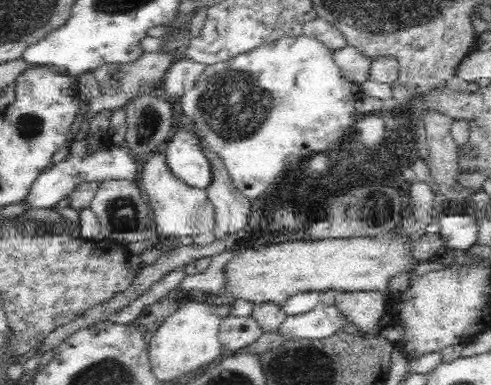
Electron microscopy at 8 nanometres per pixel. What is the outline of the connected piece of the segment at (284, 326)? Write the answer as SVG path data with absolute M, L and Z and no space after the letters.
M333 301L330 304L318 303L316 308L296 316L287 316L281 324L281 331L292 338L320 340L328 338L349 325L348 315L342 312Z

